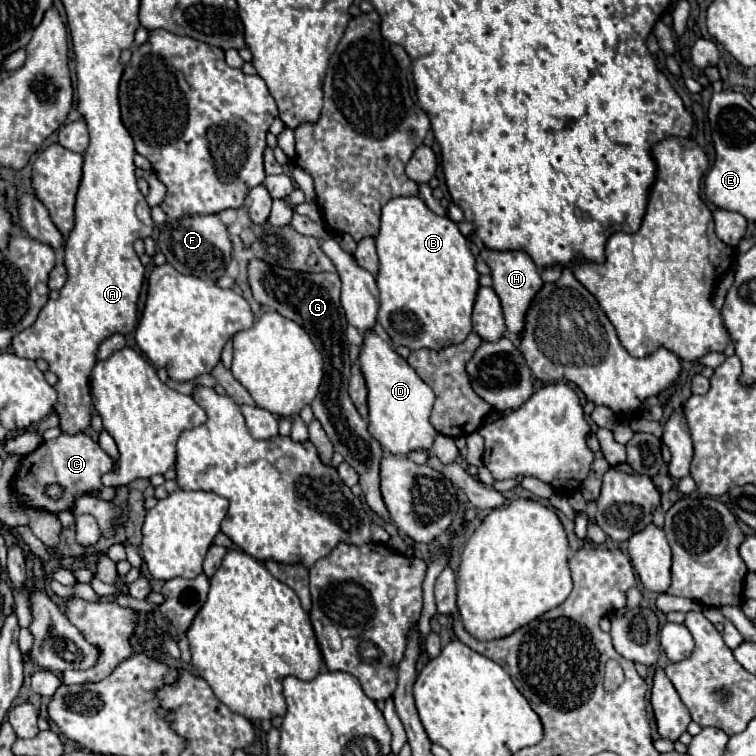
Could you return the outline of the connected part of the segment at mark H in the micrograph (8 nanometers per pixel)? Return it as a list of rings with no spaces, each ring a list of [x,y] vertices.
[[[481,249],[481,257],[485,259],[485,263],[491,267],[491,277],[493,277],[493,289],[497,293],[497,297],[501,299],[503,305],[503,313],[505,313],[505,325],[507,331],[521,339],[523,337],[523,329],[525,329],[525,315],[527,309],[533,301],[533,297],[539,293],[539,289],[543,287],[543,281],[539,277],[539,271],[535,267],[535,263],[531,261],[531,257],[523,251],[491,251],[491,249]]]

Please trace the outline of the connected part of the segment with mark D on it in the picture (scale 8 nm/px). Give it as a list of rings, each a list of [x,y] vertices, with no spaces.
[[[373,331],[365,335],[359,363],[369,389],[369,431],[381,443],[383,451],[403,457],[413,451],[431,451],[437,437],[437,431],[429,421],[435,401],[433,389]]]

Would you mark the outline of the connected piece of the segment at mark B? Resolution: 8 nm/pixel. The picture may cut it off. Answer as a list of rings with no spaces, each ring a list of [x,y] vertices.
[[[395,197],[381,211],[381,229],[375,237],[379,255],[379,315],[377,321],[385,333],[409,349],[443,349],[459,345],[471,333],[471,311],[479,289],[475,257],[467,247],[459,227],[441,215],[435,215],[419,197]]]

